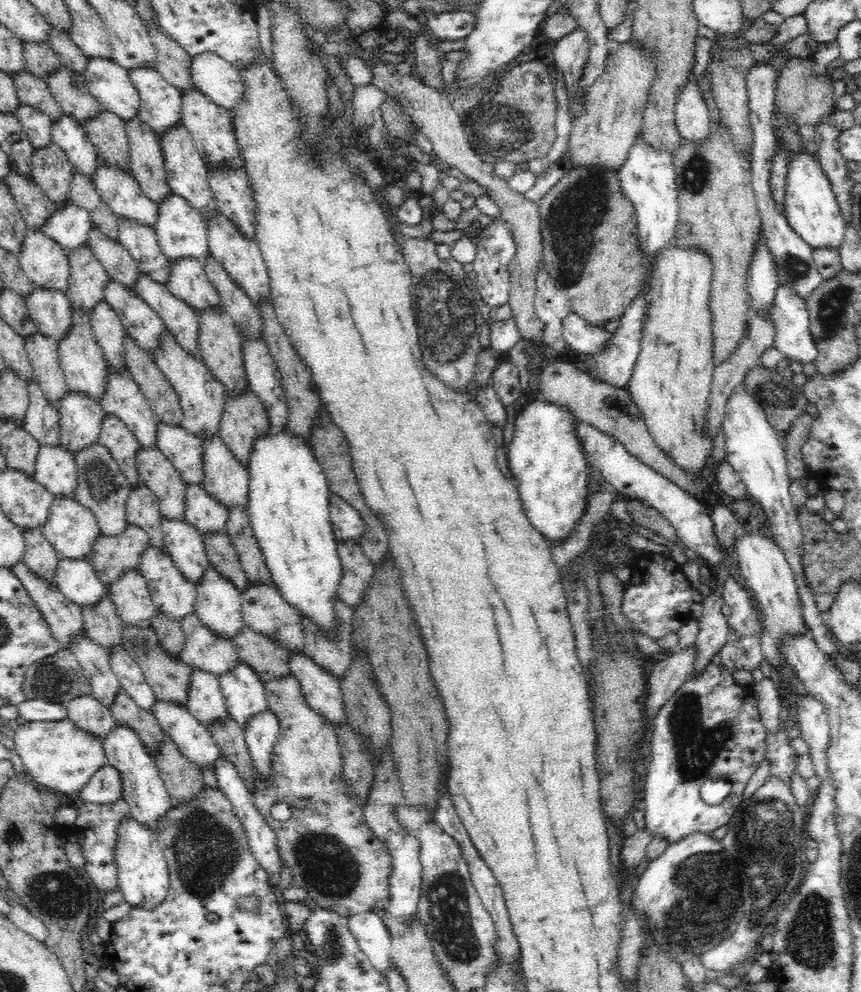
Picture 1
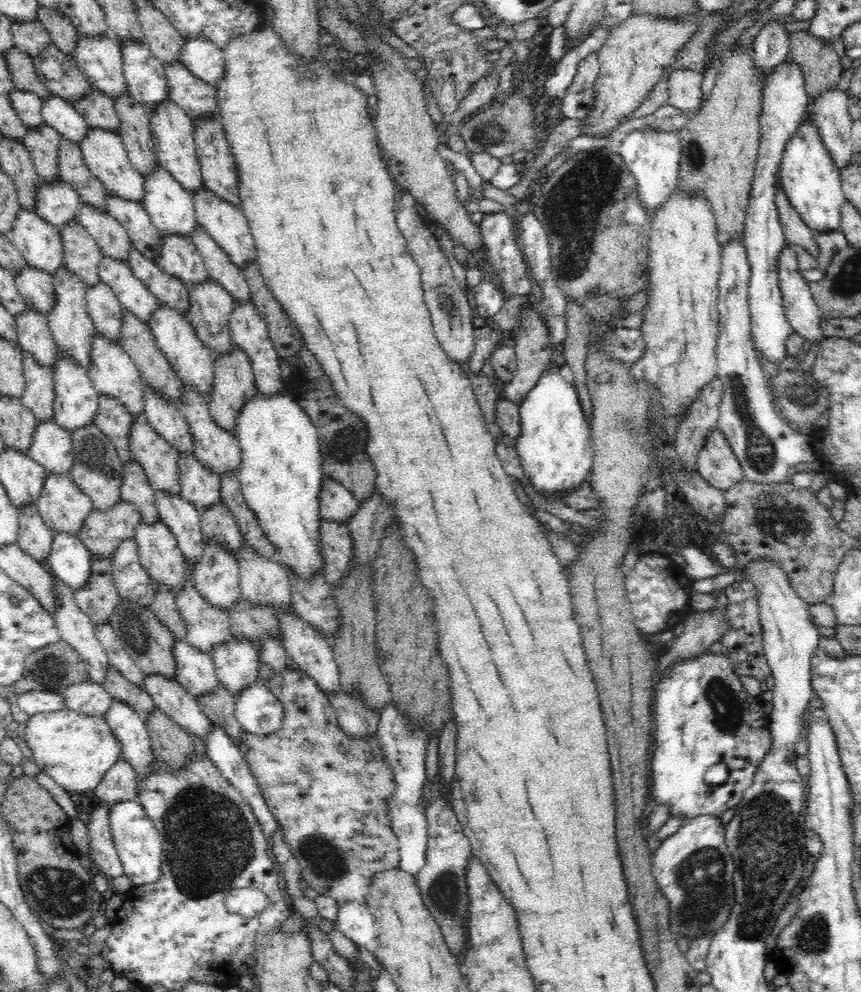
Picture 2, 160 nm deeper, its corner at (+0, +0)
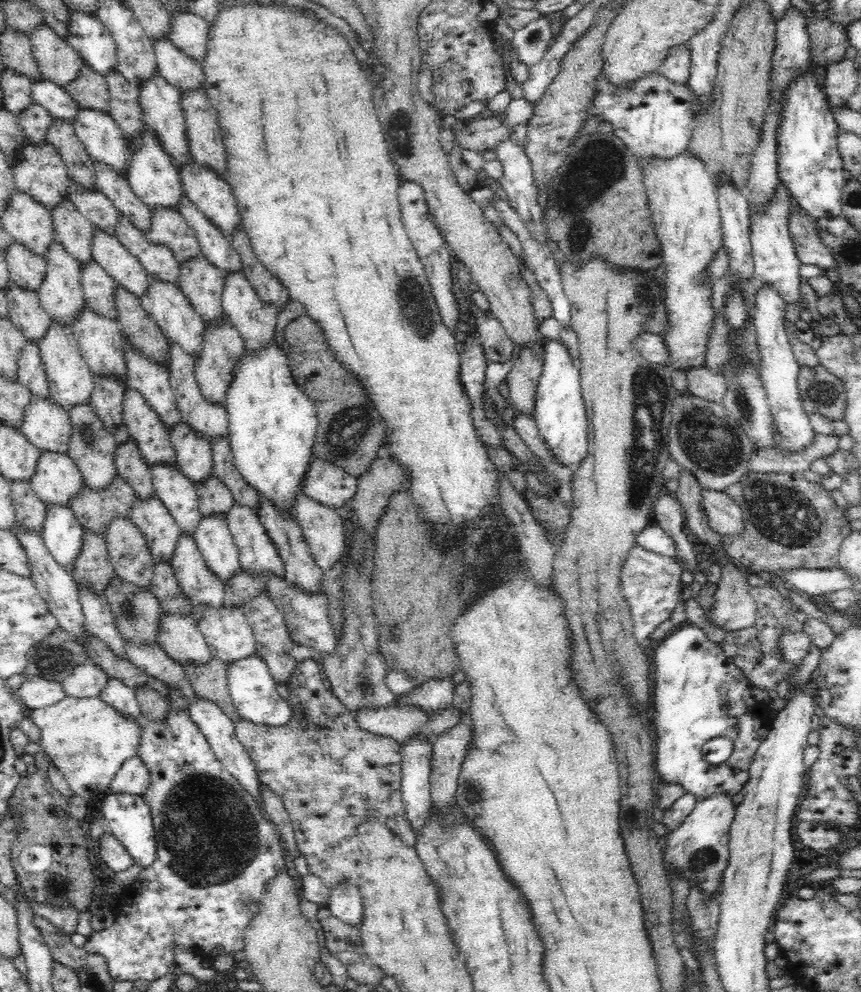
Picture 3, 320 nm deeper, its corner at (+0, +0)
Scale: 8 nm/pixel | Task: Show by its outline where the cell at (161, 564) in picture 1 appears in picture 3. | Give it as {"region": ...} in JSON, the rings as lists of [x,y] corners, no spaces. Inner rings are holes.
{"region":[[[156,495],[147,499],[136,499],[130,509],[129,518],[131,522],[145,535],[148,541],[148,549],[155,562],[166,560],[171,564],[174,558],[174,550],[180,538],[181,529],[177,526],[176,520],[164,507],[164,503],[160,502],[160,498]]]}

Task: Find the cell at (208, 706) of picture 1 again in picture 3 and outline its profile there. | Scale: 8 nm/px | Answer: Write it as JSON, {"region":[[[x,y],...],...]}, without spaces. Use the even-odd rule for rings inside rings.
{"region":[[[163,612],[157,642],[168,657],[179,662],[180,666],[208,664],[212,658],[210,647],[192,614]]]}

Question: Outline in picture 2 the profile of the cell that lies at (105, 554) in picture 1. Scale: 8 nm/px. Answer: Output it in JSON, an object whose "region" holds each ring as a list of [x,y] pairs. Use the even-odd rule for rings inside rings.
{"region":[[[120,500],[104,512],[92,507],[79,538],[92,556],[112,560],[122,541],[134,540],[141,521],[140,511],[128,501]]]}

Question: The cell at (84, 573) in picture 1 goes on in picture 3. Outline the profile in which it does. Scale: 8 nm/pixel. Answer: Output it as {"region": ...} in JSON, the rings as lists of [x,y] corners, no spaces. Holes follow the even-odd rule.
{"region":[[[70,505],[49,506],[45,516],[41,538],[58,564],[72,573],[82,550],[84,529]]]}

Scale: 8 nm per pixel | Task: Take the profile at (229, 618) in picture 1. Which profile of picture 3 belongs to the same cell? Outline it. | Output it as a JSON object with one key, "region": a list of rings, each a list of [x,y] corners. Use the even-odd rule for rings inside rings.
{"region":[[[220,513],[203,515],[193,540],[208,566],[221,582],[228,582],[241,568],[239,551],[235,546],[227,516]]]}

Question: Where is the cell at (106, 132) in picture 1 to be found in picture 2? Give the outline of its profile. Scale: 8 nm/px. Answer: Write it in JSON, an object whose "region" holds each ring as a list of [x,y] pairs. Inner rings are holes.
{"region":[[[92,88],[92,92],[84,94],[80,101],[76,101],[74,109],[82,114],[89,128],[108,129],[119,135],[120,119],[114,107],[113,98],[104,92]]]}

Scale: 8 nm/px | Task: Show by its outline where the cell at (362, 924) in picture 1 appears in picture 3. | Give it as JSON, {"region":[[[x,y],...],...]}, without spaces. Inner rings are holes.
{"region":[[[340,881],[335,890],[331,890],[327,908],[342,922],[360,928],[364,907],[356,885]]]}

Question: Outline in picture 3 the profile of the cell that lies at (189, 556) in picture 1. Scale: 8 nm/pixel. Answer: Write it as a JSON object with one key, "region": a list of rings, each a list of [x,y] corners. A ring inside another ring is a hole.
{"region":[[[158,463],[151,466],[151,477],[155,486],[156,496],[160,498],[160,502],[164,503],[164,507],[176,520],[177,526],[182,532],[189,536],[194,536],[194,532],[198,530],[198,523],[202,522],[203,514],[199,509],[199,498],[195,484],[182,474],[178,466],[174,464]]]}

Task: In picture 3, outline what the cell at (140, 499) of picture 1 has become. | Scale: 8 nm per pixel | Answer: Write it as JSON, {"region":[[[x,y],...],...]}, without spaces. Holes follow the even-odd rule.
{"region":[[[130,438],[116,447],[115,467],[117,474],[134,489],[136,498],[147,499],[156,495],[150,465],[142,457],[134,439]]]}

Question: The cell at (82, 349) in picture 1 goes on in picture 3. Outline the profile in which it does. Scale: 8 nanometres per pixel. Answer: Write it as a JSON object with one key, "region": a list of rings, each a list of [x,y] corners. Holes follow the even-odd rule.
{"region":[[[56,240],[52,241],[51,246],[48,247],[47,253],[43,257],[47,267],[44,280],[40,283],[37,290],[41,305],[54,322],[71,328],[73,320],[87,304],[81,285],[81,265]]]}

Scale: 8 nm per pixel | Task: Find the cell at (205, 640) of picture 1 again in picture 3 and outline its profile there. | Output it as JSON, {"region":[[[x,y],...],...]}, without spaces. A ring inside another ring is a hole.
{"region":[[[181,532],[174,550],[174,558],[172,558],[171,566],[173,567],[174,574],[180,584],[182,591],[188,596],[190,606],[204,605],[206,607],[218,608],[224,605],[224,588],[225,583],[221,582],[212,570],[208,569],[196,541],[193,536],[189,536]]]}

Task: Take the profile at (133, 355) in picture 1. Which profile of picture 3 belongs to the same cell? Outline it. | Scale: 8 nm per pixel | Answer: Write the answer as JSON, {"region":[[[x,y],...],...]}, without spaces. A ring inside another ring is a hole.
{"region":[[[117,285],[114,294],[118,313],[116,321],[121,325],[122,336],[140,353],[167,368],[169,344],[160,326],[144,310],[136,295],[120,285]]]}

